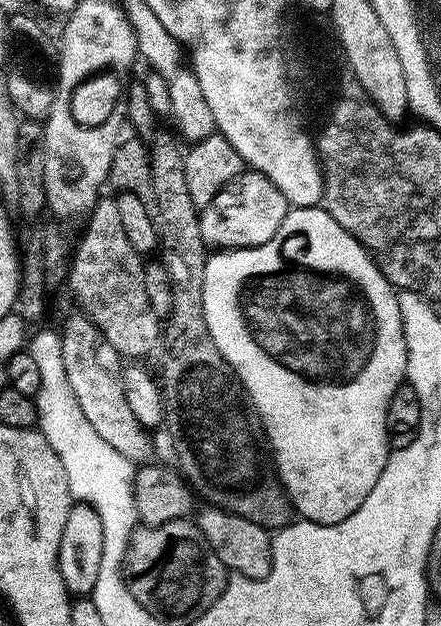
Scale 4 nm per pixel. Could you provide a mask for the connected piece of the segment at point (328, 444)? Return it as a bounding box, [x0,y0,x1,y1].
[204,206,406,525]

